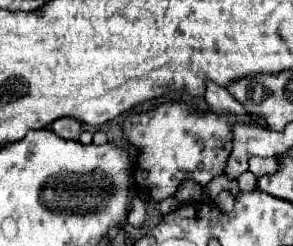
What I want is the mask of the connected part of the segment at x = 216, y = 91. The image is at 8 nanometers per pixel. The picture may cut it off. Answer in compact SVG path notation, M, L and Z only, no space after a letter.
M209 83L207 91L205 91L205 101L207 101L207 107L213 111L213 113L233 113L235 117L243 117L247 115L245 109L241 107L241 103L237 103L227 89L223 87L217 87L215 83Z

